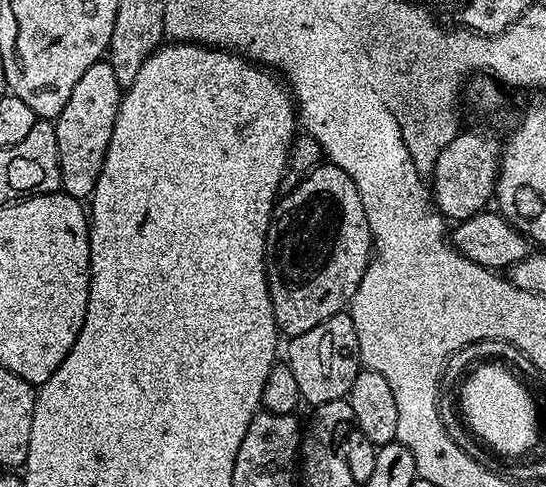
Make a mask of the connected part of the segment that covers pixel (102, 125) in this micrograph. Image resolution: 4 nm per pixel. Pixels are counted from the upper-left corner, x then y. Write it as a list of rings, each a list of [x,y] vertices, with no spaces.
[[[108,59],[91,63],[86,73],[75,83],[71,90],[71,99],[67,99],[67,107],[57,118],[57,142],[59,143],[59,167],[61,168],[61,189],[67,195],[78,199],[92,198],[93,188],[99,179],[99,171],[103,171],[103,159],[107,155],[107,147],[111,143],[111,131],[115,131],[115,119],[121,106],[123,86],[115,79],[115,71]]]

